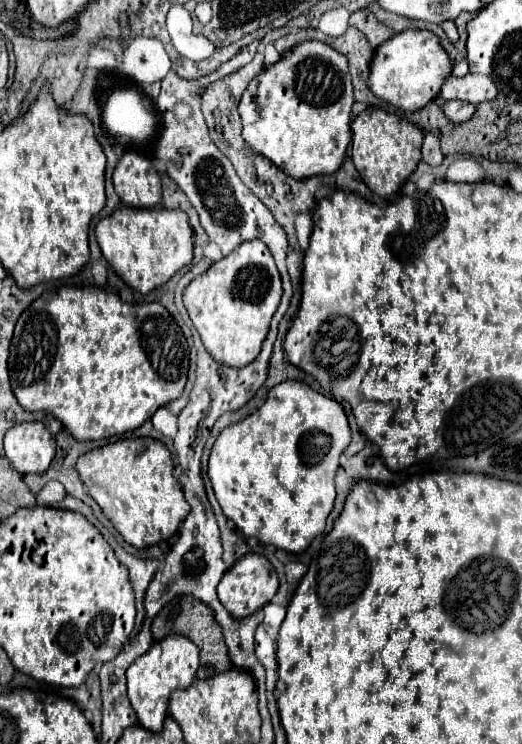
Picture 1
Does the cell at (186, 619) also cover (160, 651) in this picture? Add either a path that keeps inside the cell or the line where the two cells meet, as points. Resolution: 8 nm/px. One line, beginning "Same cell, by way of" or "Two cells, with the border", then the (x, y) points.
Two cells, with the border (154, 641), (162, 640), (170, 635), (183, 635), (189, 638), (193, 644), (196, 644), (200, 656), (200, 666), (196, 673), (196, 679)

